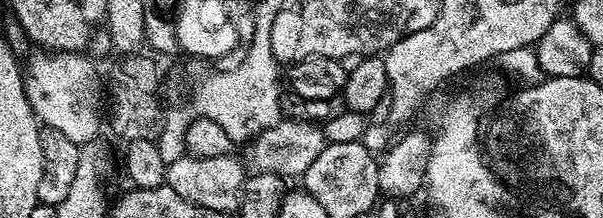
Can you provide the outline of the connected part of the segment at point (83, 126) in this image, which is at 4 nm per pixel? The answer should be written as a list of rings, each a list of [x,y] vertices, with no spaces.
[[[36,50],[23,65],[26,98],[44,128],[66,134],[72,142],[87,146],[100,132],[100,76],[85,55]]]

